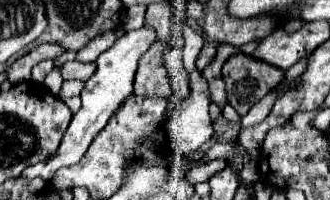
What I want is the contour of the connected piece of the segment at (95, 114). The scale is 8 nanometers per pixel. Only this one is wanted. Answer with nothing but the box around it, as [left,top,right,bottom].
[23,27,155,181]

